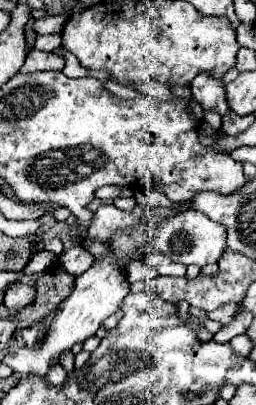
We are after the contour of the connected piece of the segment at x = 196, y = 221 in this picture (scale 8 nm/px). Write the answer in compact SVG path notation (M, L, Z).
M188 210L178 214L176 218L168 218L164 222L160 222L160 230L154 238L154 250L168 254L170 258L176 258L176 262L180 264L194 264L198 268L206 266L206 264L218 264L218 260L222 258L222 254L226 252L226 226L218 224L214 220L210 220L206 214Z

